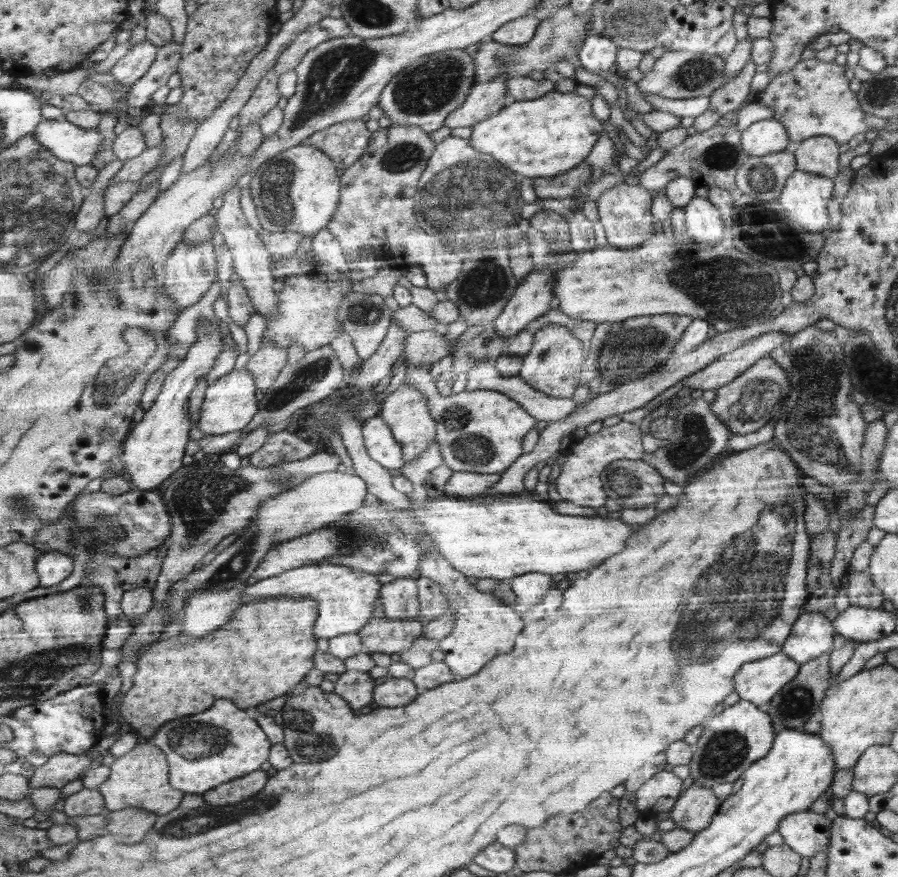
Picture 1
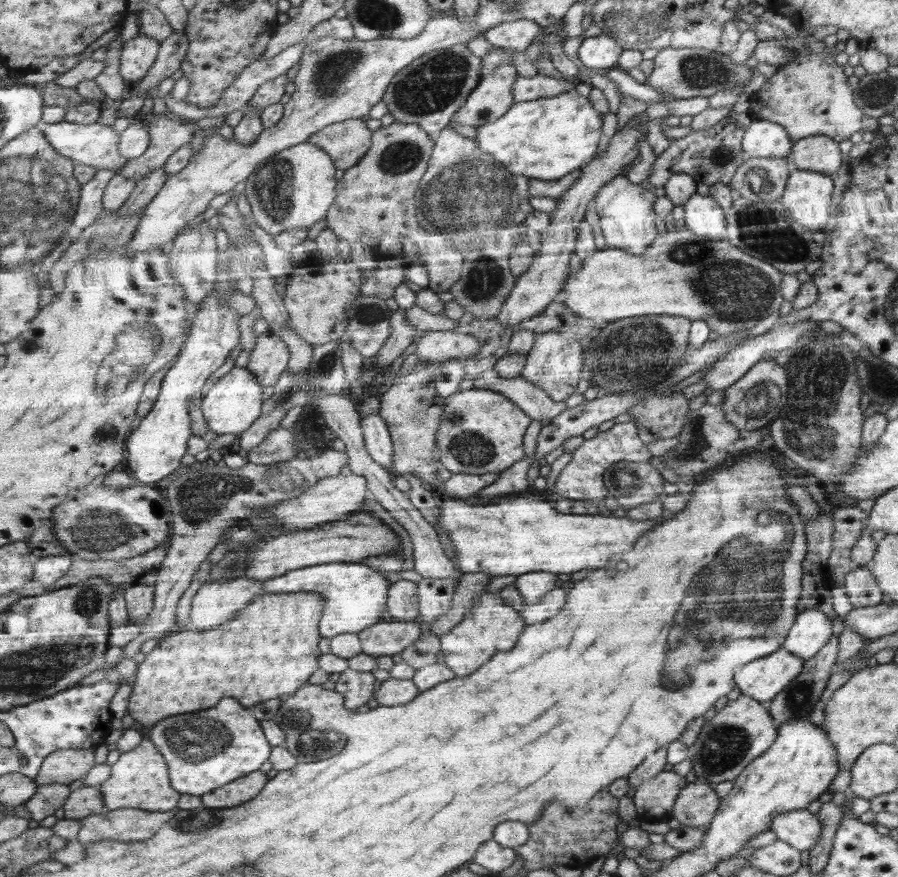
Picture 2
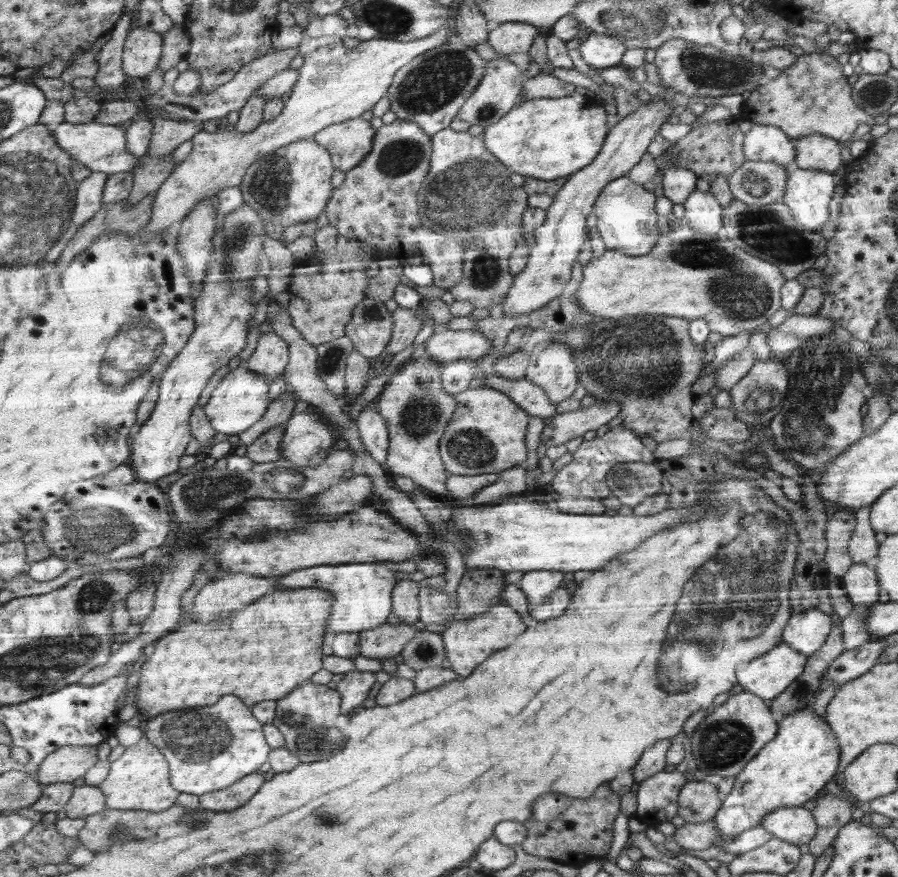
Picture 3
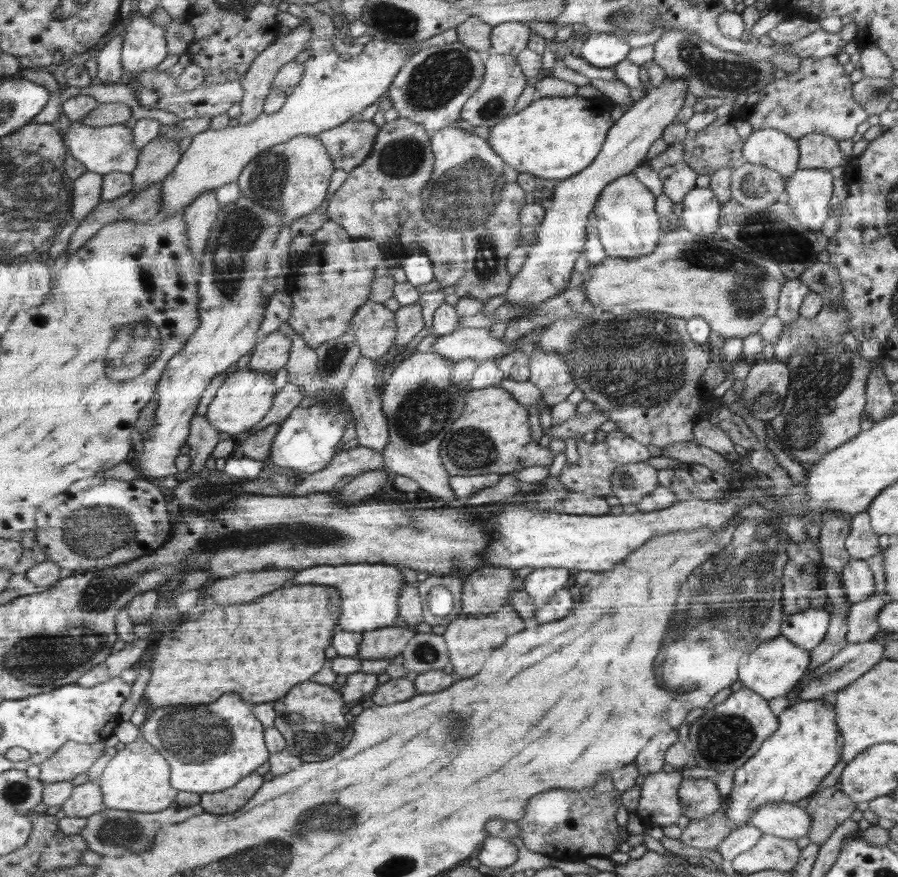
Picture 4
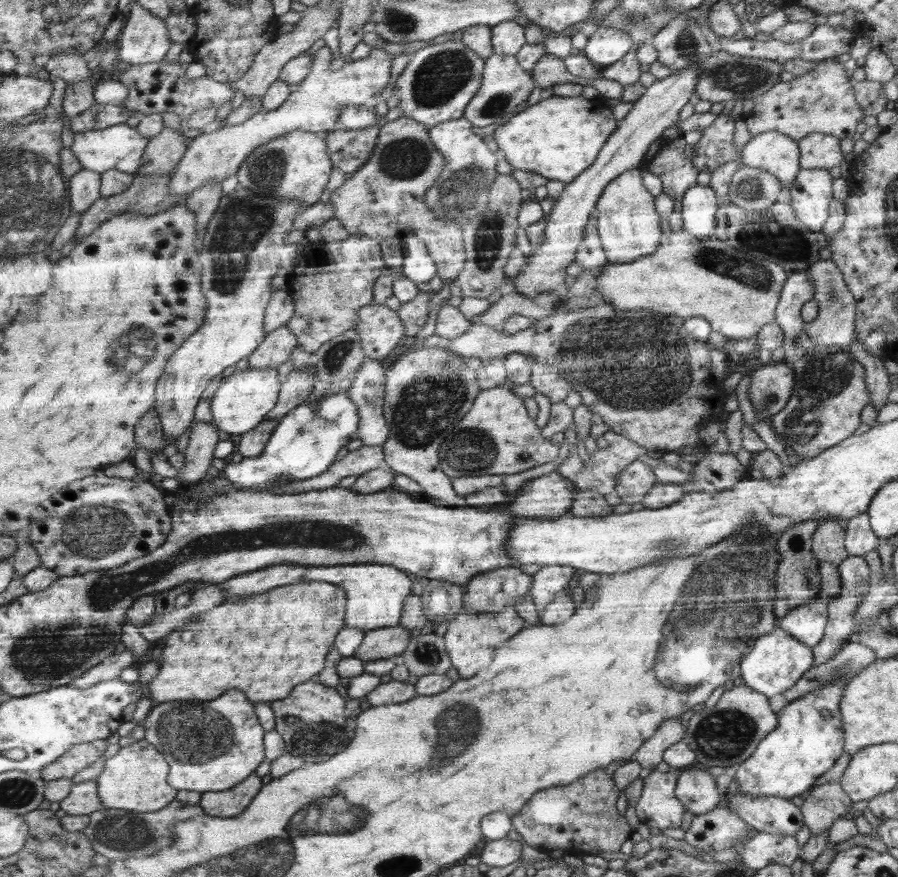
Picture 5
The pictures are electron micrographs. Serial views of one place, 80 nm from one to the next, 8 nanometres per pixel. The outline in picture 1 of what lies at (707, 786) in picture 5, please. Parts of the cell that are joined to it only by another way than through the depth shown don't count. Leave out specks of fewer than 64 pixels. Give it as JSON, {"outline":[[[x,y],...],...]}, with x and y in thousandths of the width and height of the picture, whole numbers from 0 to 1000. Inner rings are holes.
{"outline":[[[771,894],[742,930],[748,933],[753,942],[776,950],[790,942],[802,919],[803,912],[792,899]]]}

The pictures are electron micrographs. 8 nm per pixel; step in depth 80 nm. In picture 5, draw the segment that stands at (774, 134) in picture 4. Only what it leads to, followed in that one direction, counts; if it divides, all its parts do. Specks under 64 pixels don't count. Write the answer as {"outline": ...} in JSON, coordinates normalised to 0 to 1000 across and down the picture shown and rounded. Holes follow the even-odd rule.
{"outline":[[[866,149],[850,151],[827,166],[821,184],[824,189],[846,192],[861,198],[875,217],[883,213],[892,196],[891,165]]]}

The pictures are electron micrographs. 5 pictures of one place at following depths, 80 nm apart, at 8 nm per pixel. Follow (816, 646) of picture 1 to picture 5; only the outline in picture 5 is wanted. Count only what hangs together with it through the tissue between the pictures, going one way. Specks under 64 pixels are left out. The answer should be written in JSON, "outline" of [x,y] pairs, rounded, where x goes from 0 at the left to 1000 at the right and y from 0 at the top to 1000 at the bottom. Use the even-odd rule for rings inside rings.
{"outline":[[[914,678],[876,698],[866,707],[866,714],[893,734],[905,738],[918,727],[922,702],[923,693],[920,693],[920,686],[915,686]]]}

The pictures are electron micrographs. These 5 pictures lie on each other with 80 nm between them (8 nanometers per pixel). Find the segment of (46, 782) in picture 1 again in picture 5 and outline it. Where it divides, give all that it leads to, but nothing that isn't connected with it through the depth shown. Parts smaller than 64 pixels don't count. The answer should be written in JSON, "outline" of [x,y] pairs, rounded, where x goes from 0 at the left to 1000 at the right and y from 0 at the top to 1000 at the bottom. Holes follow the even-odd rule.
{"outline":[[[119,843],[108,844],[101,847],[86,848],[68,865],[55,871],[45,884],[52,891],[82,887],[105,869],[117,862],[122,846]]]}

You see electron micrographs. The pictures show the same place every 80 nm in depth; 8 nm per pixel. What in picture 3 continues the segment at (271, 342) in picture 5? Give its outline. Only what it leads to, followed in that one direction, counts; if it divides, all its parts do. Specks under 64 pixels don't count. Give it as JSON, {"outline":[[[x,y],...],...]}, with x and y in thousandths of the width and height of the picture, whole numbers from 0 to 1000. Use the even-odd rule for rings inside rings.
{"outline":[[[302,377],[288,384],[283,403],[276,409],[274,418],[291,425],[296,433],[303,437],[317,424],[322,405],[322,391]]]}

